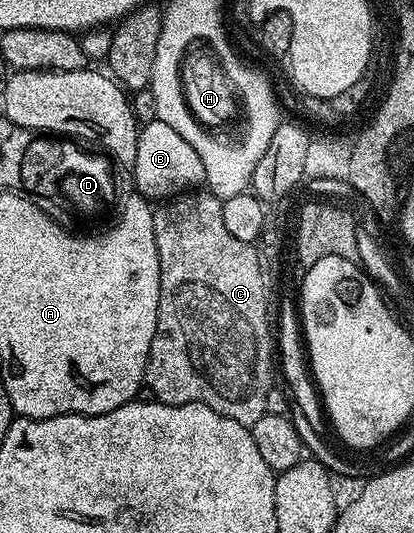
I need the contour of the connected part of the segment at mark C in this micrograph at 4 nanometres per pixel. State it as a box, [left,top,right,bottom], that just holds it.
[145,193,275,429]

